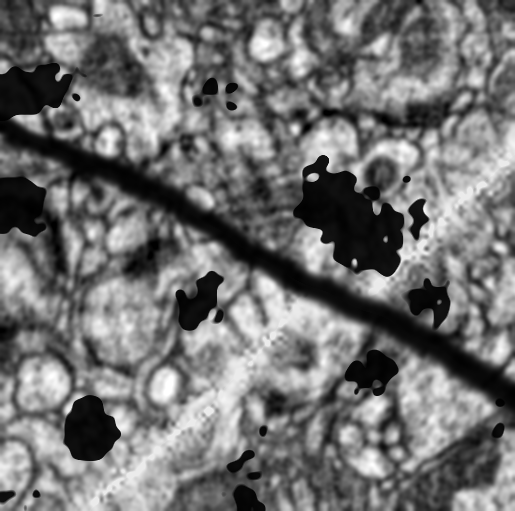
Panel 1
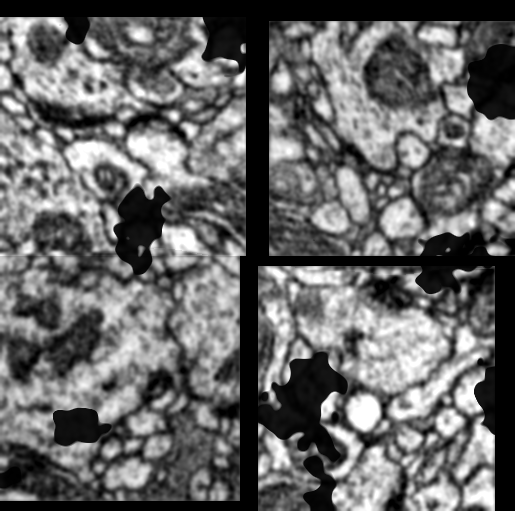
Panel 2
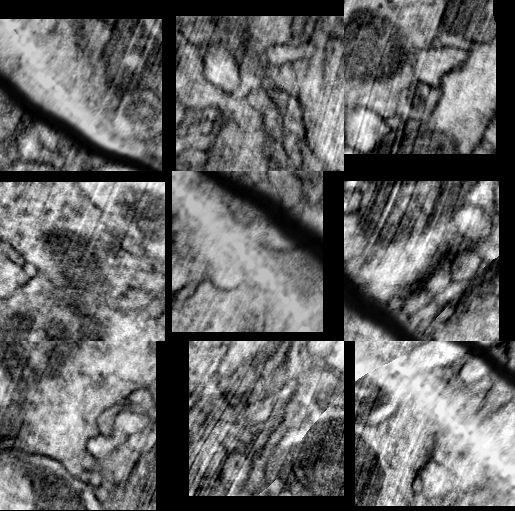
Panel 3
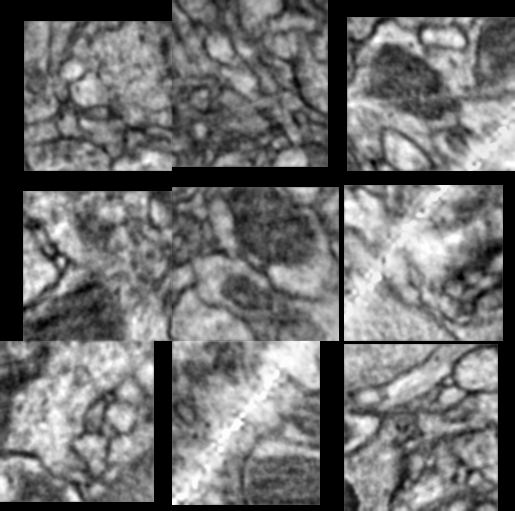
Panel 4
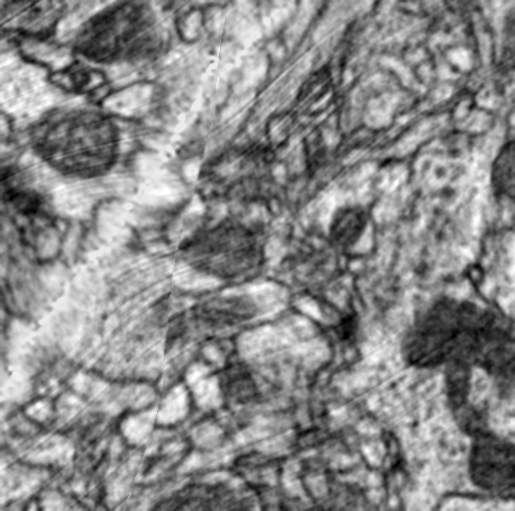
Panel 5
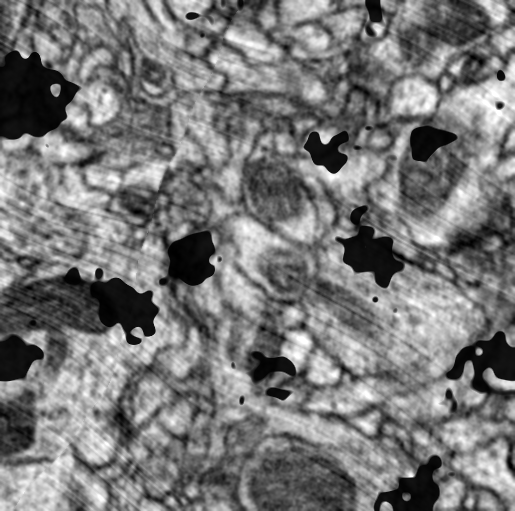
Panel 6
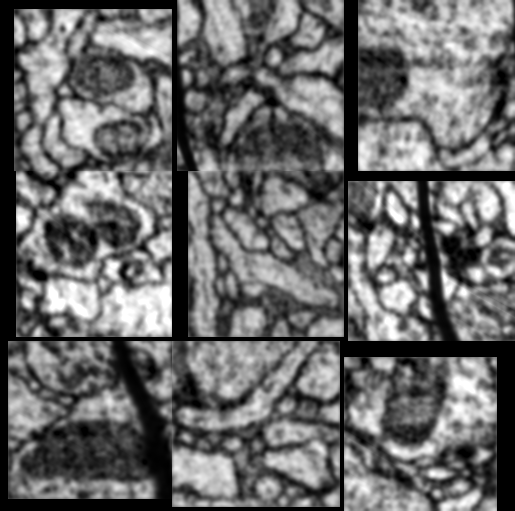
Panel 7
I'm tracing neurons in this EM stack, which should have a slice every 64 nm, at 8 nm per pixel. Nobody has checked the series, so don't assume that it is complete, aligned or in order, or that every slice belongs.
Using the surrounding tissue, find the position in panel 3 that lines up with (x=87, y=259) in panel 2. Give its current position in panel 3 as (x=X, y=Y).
(x=82, y=290)

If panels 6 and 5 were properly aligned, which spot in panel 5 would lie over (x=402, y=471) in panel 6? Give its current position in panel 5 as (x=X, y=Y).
(x=101, y=482)

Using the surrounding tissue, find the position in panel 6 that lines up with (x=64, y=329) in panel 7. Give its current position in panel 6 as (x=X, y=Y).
(x=398, y=132)

